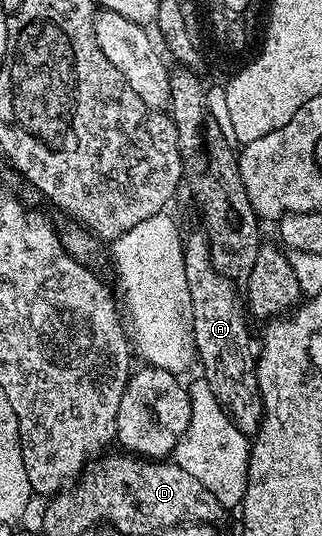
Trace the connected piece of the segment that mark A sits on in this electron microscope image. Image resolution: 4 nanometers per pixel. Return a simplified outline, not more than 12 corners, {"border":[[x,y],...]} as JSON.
{"border":[[184,239],[202,377],[246,437],[264,410],[256,353],[209,239]]}

